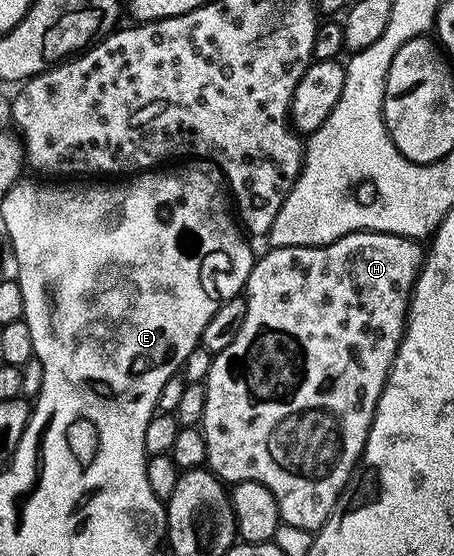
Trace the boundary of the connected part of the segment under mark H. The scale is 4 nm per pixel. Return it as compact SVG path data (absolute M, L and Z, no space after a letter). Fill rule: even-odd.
M352 232L349 236L343 236L333 242L333 244L301 244L299 248L273 248L267 249L268 253L264 257L257 259L252 265L248 282L246 285L246 318L242 322L242 326L238 330L238 334L234 338L234 342L230 342L230 346L226 346L226 350L215 353L212 358L212 365L208 371L208 378L204 384L204 393L206 394L206 406L204 407L204 419L202 421L202 431L204 441L206 442L206 461L207 467L213 476L219 476L221 481L227 482L229 485L241 484L242 482L258 482L262 486L266 486L266 490L270 490L274 494L274 498L278 502L278 510L280 511L280 519L283 523L290 526L298 526L298 530L306 530L310 533L317 533L327 520L332 517L332 513L336 511L341 503L340 495L344 492L344 487L348 484L348 479L352 476L356 464L361 463L364 454L364 444L368 441L368 432L372 429L372 419L376 413L378 406L378 398L384 389L384 383L388 380L388 372L392 369L392 363L396 357L396 352L400 349L400 340L404 337L404 325L408 319L408 302L412 299L412 290L416 287L416 280L420 277L420 270L426 255L425 249L419 248L417 241L410 236L399 236L398 234L390 234L389 232Z

